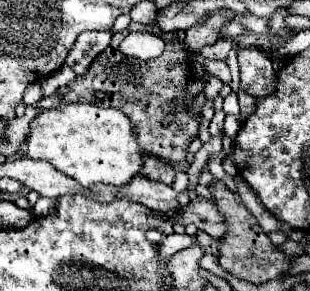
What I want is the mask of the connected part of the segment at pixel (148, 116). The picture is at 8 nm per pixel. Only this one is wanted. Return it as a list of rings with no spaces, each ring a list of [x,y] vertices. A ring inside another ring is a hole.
[[[153,26],[153,30],[157,30],[157,36],[161,36],[165,40],[165,52],[155,58],[155,60],[133,60],[127,58],[119,52],[119,42],[129,34],[129,30],[117,32],[113,34],[111,44],[105,48],[105,52],[101,52],[93,64],[89,66],[85,76],[75,78],[75,82],[71,82],[67,86],[67,94],[63,96],[63,102],[95,102],[99,106],[113,106],[117,110],[121,110],[123,114],[129,116],[131,126],[137,134],[137,144],[141,146],[141,150],[145,154],[153,154],[159,156],[167,162],[181,162],[187,156],[187,142],[189,138],[199,134],[199,124],[195,120],[189,120],[189,108],[185,106],[183,112],[173,112],[175,120],[169,124],[165,120],[165,114],[169,114],[169,104],[173,104],[175,100],[185,100],[185,80],[193,80],[193,62],[191,58],[183,52],[177,34],[169,32],[161,32],[157,26]],[[97,92],[103,92],[103,98],[95,98]]]

